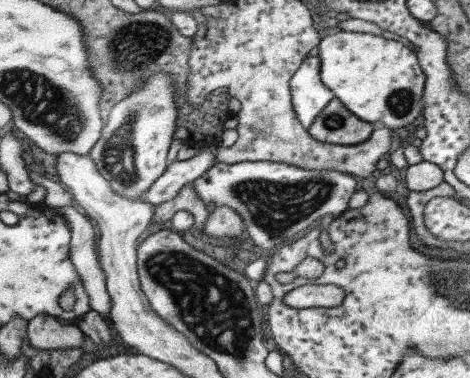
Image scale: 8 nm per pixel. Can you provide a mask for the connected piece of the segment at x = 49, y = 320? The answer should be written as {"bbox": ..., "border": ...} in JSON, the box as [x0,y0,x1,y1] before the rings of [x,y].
{"bbox":[27,316,84,350],"border":[[[38,316],[30,322],[27,332],[31,346],[38,350],[84,346],[84,332],[76,324],[72,328],[72,324],[60,324],[58,318],[52,316]]]}

